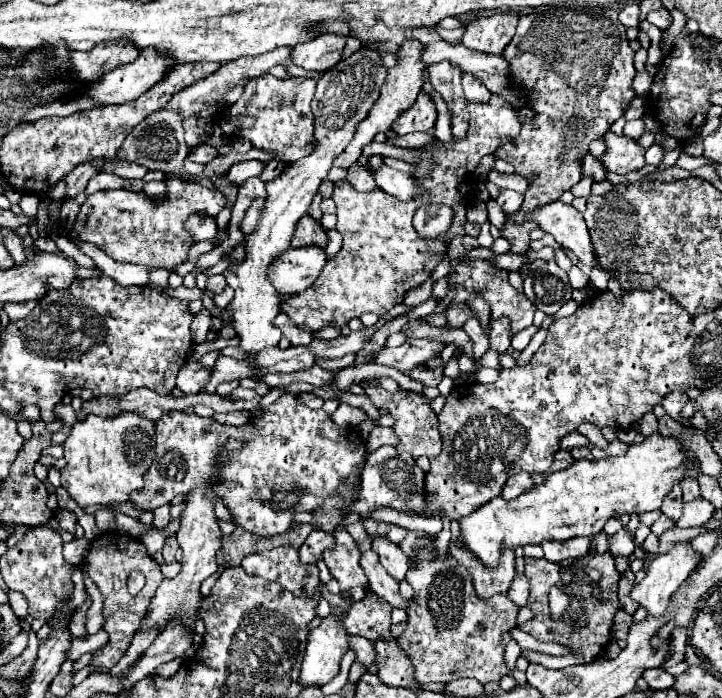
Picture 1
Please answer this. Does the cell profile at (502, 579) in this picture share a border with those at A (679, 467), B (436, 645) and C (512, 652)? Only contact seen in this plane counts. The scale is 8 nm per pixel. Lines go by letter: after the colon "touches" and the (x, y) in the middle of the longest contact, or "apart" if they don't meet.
A: touches (482, 561)
B: touches (472, 579)
C: apart

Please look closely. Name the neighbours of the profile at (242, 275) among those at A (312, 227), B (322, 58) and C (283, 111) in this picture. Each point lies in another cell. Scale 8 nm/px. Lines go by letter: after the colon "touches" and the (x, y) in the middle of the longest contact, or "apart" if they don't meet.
A: touches (294, 230)
B: touches (333, 66)
C: touches (313, 127)

